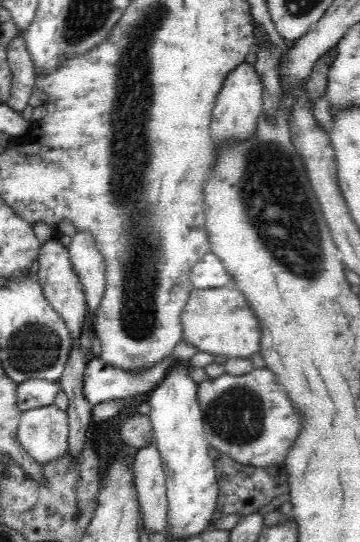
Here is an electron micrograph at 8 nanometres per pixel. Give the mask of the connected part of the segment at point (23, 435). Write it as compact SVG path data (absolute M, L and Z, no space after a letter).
M51 404L24 411L17 423L17 440L41 466L68 453L68 413Z

